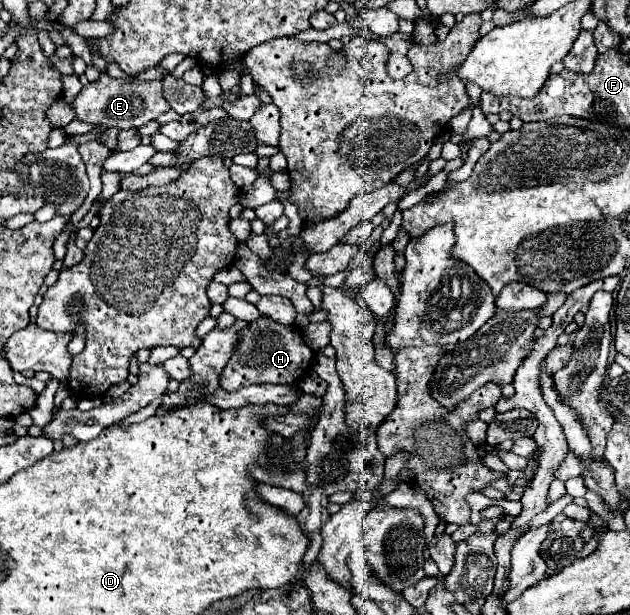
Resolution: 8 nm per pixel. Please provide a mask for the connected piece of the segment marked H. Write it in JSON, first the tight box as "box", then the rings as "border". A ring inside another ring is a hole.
{"box":[220,317,314,391],"border":[[[258,317],[240,331],[240,341],[234,349],[234,355],[222,369],[220,387],[224,391],[238,391],[246,385],[260,385],[260,383],[276,383],[276,385],[296,383],[312,367],[312,363],[314,363],[314,351],[304,343],[302,331],[298,327],[274,323],[270,317]]]}

